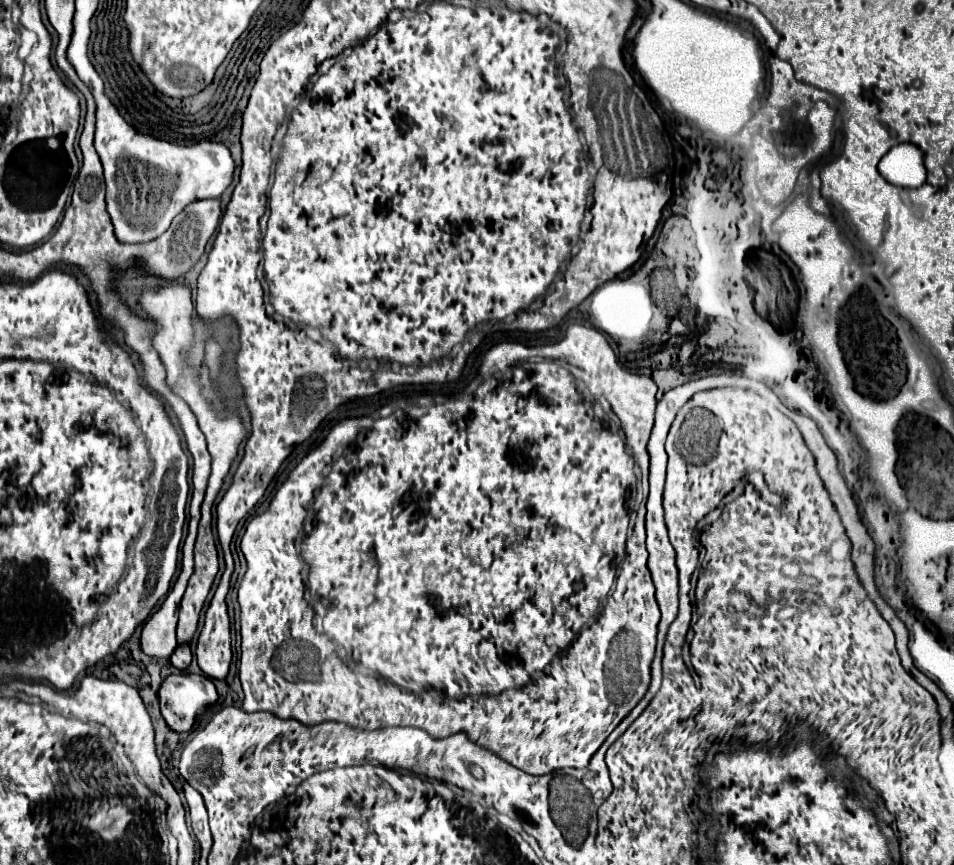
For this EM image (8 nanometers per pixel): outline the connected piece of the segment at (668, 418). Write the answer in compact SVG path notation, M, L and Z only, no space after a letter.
M724 372L722 374L708 374L704 378L686 382L682 386L672 388L670 392L666 392L662 396L662 400L656 406L656 424L652 430L652 456L650 456L650 464L656 464L656 468L660 468L660 464L668 462L666 450L664 450L664 442L666 442L666 434L670 430L670 424L676 416L676 412L696 394L708 388L720 388L724 386Z

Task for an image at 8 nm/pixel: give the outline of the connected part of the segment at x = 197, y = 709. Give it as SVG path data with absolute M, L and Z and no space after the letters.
M170 674L160 686L160 708L166 724L188 732L200 712L218 700L218 692L204 674Z

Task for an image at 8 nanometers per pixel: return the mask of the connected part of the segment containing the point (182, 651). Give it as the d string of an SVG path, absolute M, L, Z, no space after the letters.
M178 644L178 648L176 648L176 650L174 650L174 654L170 656L172 666L174 666L174 668L178 668L178 670L188 668L190 660L192 660L192 652L190 652L190 646L188 646L188 644Z

